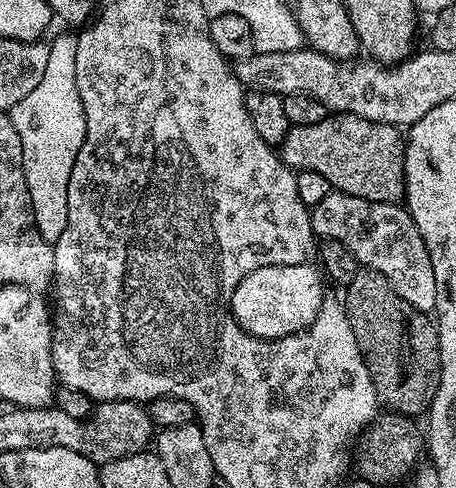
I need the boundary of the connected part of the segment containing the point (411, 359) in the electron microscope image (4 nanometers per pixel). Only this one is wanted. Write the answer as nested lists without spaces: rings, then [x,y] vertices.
[[[360,268],[350,282],[345,283],[346,298],[344,305],[346,315],[352,324],[352,332],[356,332],[356,344],[362,353],[364,364],[372,376],[372,384],[378,393],[378,401],[387,411],[407,416],[425,415],[429,411],[432,400],[436,396],[436,388],[440,388],[440,340],[435,319],[429,313],[412,308],[404,296],[400,296],[388,284],[380,272]]]

